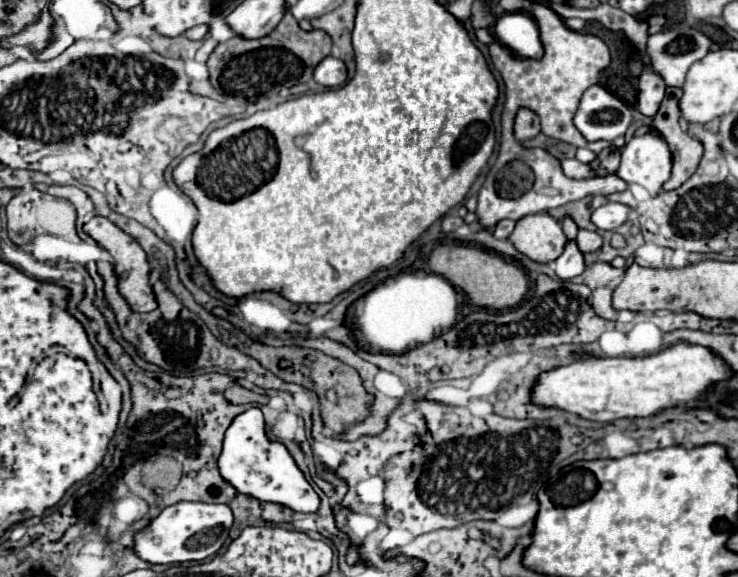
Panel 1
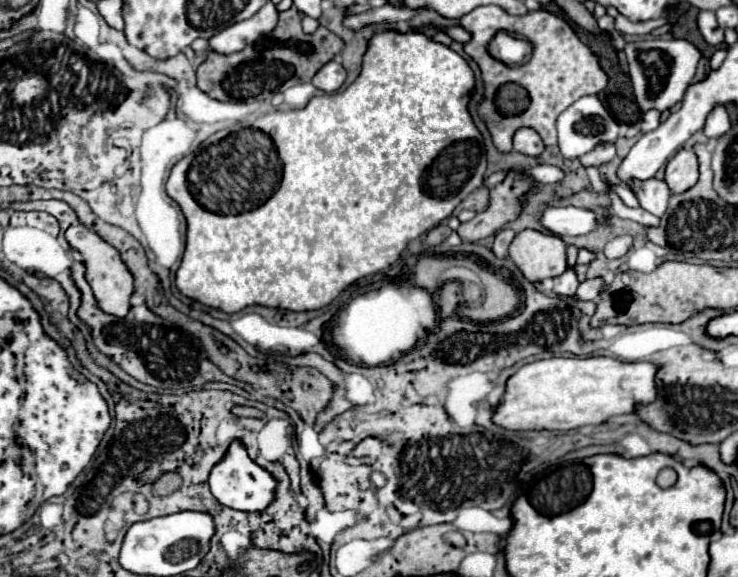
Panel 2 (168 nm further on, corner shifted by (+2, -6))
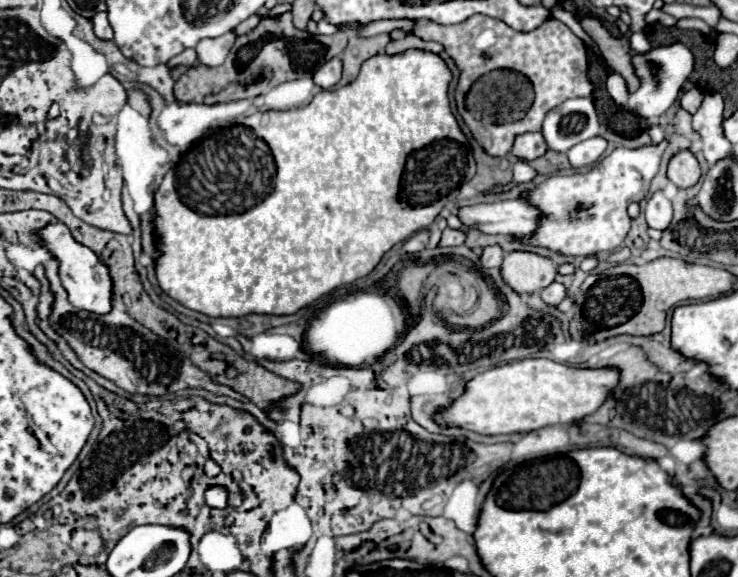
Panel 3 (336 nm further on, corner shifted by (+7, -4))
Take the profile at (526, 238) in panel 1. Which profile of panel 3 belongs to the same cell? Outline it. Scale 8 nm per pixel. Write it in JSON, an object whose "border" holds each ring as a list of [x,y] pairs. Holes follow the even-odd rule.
{"border":[[[512,251],[504,257],[502,279],[518,295],[538,293],[556,277],[556,265],[542,255],[528,251]]]}

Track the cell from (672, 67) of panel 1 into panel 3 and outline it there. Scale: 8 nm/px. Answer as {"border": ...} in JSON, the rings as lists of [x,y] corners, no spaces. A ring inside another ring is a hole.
{"border":[[[674,43],[668,47],[654,47],[648,55],[638,55],[632,51],[632,57],[634,57],[636,73],[642,79],[642,85],[636,93],[630,95],[626,107],[644,119],[650,119],[650,121],[658,119],[666,109],[670,109],[674,105],[674,101],[678,99],[678,93],[682,89],[682,83],[690,77],[692,67],[694,67],[692,53],[682,43]]]}

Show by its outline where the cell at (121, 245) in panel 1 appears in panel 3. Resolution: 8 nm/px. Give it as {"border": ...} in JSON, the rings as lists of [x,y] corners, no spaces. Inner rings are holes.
{"border":[[[48,223],[38,231],[40,241],[44,247],[58,259],[58,275],[62,281],[62,287],[68,293],[68,301],[76,309],[84,309],[90,313],[104,315],[112,307],[112,281],[108,277],[108,267],[102,265],[102,261],[92,253],[88,247],[74,241],[74,237],[68,233],[68,227],[64,223]]]}

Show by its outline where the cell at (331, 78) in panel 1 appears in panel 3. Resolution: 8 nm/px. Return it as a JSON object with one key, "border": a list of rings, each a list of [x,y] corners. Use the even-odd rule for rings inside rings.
{"border":[[[334,57],[314,73],[314,83],[322,89],[332,89],[340,81],[340,77],[342,77],[342,61],[340,57]]]}

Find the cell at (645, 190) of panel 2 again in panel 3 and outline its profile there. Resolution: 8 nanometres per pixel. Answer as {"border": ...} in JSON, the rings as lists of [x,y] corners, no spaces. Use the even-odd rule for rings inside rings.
{"border":[[[658,191],[648,199],[644,215],[646,215],[646,223],[650,229],[666,231],[672,223],[672,203],[664,197],[662,191]]]}

